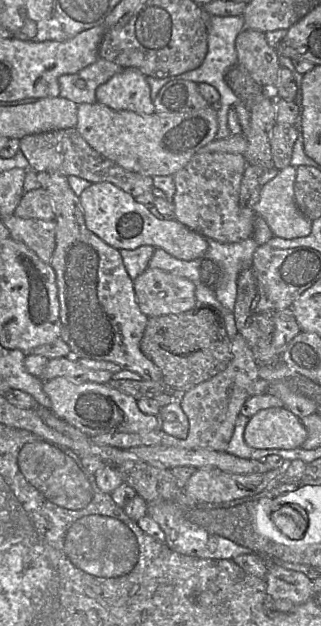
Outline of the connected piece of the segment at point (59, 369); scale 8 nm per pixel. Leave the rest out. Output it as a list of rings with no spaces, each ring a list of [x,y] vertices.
[[[61,357],[49,360],[39,378],[43,382],[47,382],[56,377],[65,377],[76,384],[82,384],[85,382],[105,384],[113,380],[113,373],[106,370],[88,369],[77,362],[70,361],[66,357]]]

